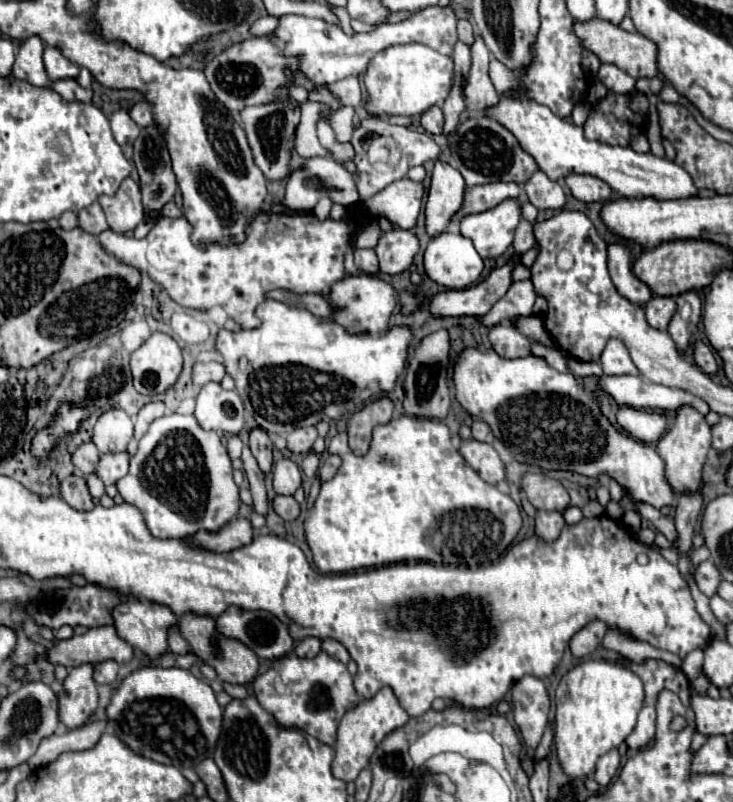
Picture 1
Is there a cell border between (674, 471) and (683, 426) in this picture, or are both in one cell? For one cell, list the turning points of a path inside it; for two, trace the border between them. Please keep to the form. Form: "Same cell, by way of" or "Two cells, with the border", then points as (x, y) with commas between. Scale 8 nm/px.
Same cell, by way of (676, 459)

